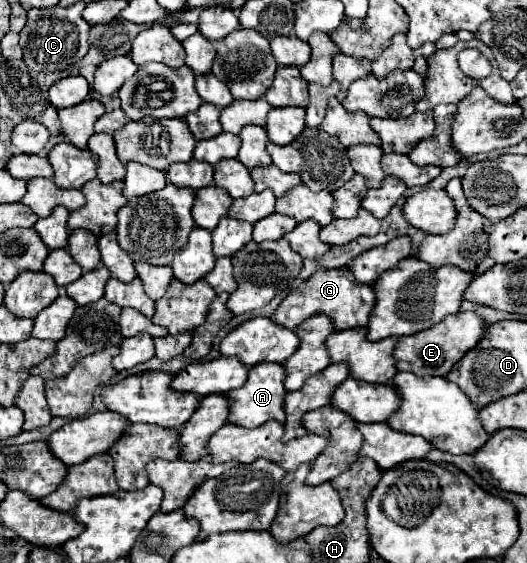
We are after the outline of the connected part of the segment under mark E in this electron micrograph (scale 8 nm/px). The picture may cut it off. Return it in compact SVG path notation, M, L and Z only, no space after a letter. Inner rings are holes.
M476 312L452 314L428 330L422 330L412 336L402 336L394 350L398 360L396 366L398 370L412 372L416 376L446 376L448 370L452 370L452 366L460 362L460 358L464 358L464 354L472 350L476 342L480 342L480 338L484 336L484 330L486 330L486 322L482 320L480 314Z

